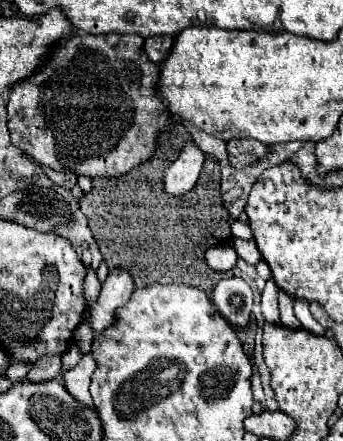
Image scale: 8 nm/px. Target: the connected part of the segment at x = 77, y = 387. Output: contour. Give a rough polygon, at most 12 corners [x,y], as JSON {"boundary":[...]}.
{"boundary":[[94,358],[62,372],[64,388],[82,406],[94,406],[90,376]]}

